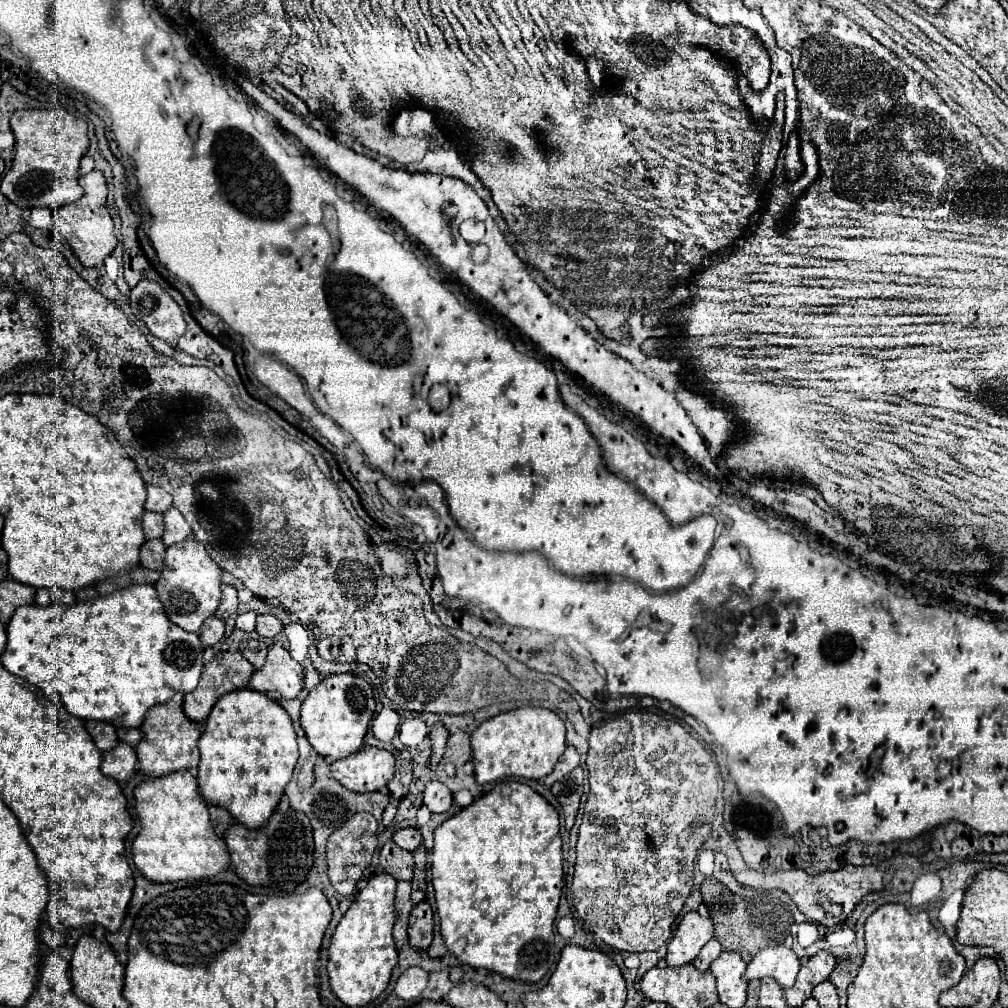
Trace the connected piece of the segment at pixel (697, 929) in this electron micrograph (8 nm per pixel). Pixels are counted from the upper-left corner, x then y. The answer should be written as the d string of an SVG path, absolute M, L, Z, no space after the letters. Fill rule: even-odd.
M688 912L676 928L672 942L668 944L666 964L684 966L692 962L702 946L714 938L714 924L710 918L702 918L698 912Z

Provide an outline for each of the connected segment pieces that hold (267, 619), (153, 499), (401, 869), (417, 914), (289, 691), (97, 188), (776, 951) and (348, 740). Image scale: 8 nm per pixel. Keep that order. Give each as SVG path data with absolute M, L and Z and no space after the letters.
M260 614L256 620L256 632L262 638L272 638L282 630L282 622L272 614Z
M146 486L146 510L152 510L152 512L166 512L168 506L172 504L172 496L162 490L162 488L156 488L156 486Z
M392 840L382 846L378 856L380 856L380 866L392 878L396 878L396 880L410 880L412 878L412 870L414 870L412 854L398 848Z
M420 902L418 906L414 906L408 926L410 946L416 950L426 950L432 944L432 926L432 908L428 906L428 902Z
M280 642L268 646L266 664L250 676L248 688L256 692L280 692L284 698L296 698L304 688L304 668L292 660Z
M92 170L90 174L80 176L80 186L84 188L84 196L68 206L52 211L54 228L70 242L74 254L86 268L96 268L110 256L118 244L114 234L114 220L108 210L108 180L100 170Z
M782 944L782 946L760 950L754 956L754 960L748 964L746 978L754 980L754 978L772 976L782 988L792 988L798 970L800 970L798 956L794 954L794 950Z
M330 674L314 690L308 692L300 708L300 726L312 748L326 758L328 764L362 748L368 724L374 716L372 686L356 674Z

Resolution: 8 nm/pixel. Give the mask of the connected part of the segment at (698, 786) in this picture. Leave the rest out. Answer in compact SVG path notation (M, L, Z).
M626 712L610 722L604 722L600 726L594 726L590 732L590 748L586 766L590 772L590 794L586 800L578 844L576 844L576 872L570 886L570 894L574 900L574 908L588 926L590 932L594 932L598 938L602 938L608 946L622 950L622 952L648 952L658 950L662 944L668 942L672 934L672 924L682 910L688 894L692 892L692 872L694 872L694 860L702 848L702 844L710 838L712 830L712 816L716 810L716 794L718 794L718 768L712 762L710 752L704 748L704 744L684 726L678 722L666 720L652 712Z

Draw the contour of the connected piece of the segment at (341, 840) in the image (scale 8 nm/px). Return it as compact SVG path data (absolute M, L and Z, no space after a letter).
M358 812L352 816L342 828L338 828L330 838L326 846L326 862L328 862L328 878L338 894L352 894L356 882L362 876L362 870L370 864L372 854L378 846L378 822L368 812Z

